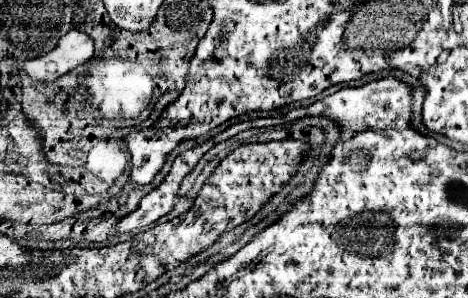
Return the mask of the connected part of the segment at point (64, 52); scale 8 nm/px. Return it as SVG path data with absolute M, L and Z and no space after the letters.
M70 30L66 36L60 38L58 46L34 60L24 62L26 74L36 82L52 82L76 66L88 62L94 54L94 42L88 34Z

